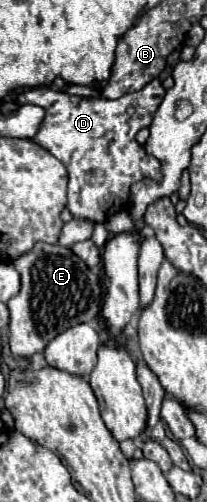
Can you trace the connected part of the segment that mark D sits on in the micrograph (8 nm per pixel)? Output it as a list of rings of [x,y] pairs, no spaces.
[[[158,79],[136,93],[120,99],[86,99],[54,91],[50,87],[26,89],[16,95],[18,103],[38,105],[46,111],[38,133],[32,137],[50,151],[68,169],[68,209],[76,219],[104,223],[114,211],[130,207],[130,185],[142,179],[162,181],[162,165],[150,157],[136,141],[136,133],[152,123],[152,113],[164,99],[164,87]]]

